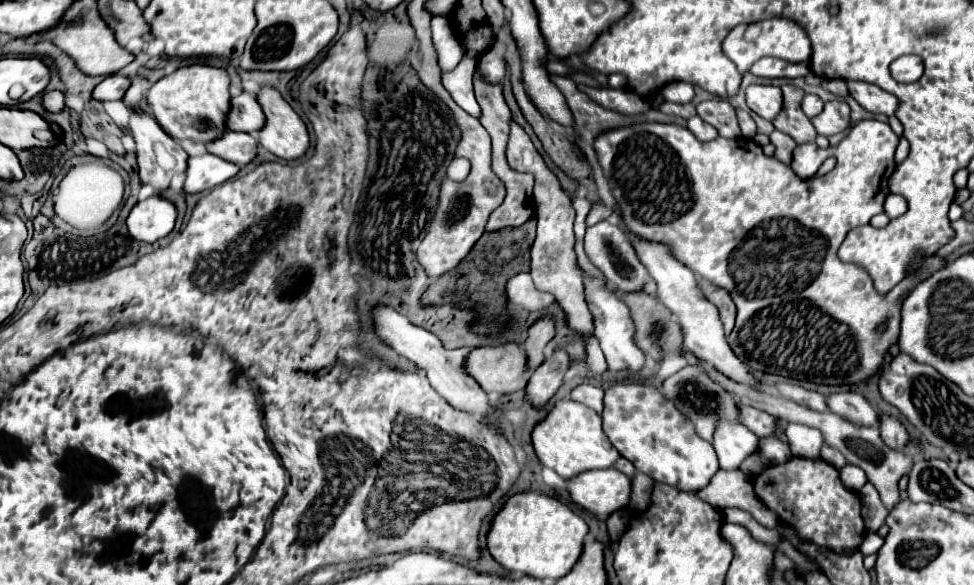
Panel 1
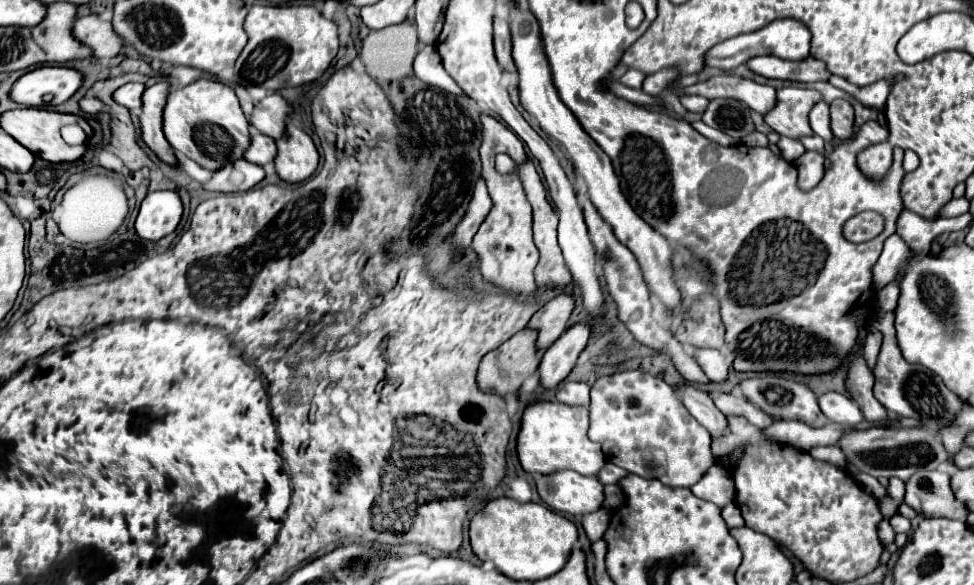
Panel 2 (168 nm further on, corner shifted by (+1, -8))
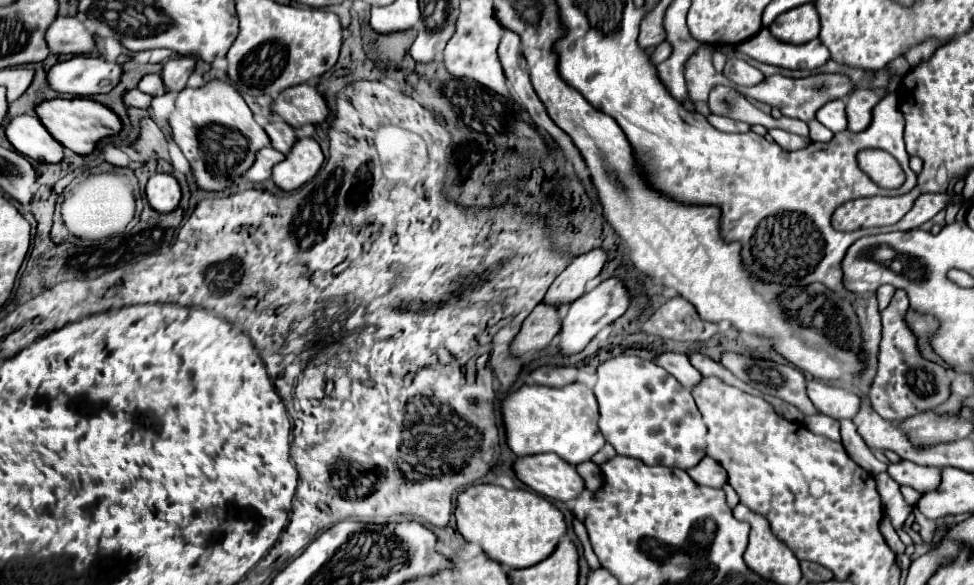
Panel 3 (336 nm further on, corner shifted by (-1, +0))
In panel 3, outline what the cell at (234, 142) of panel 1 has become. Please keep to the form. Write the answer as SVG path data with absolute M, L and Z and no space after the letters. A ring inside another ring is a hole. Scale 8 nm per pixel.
M278 116L273 117L272 122L270 122L264 130L266 130L266 134L270 136L272 146L274 146L276 150L280 150L280 152L286 152L286 154L290 152L290 148L294 146L294 142L298 140L294 128L292 128L290 124L286 124L286 122Z

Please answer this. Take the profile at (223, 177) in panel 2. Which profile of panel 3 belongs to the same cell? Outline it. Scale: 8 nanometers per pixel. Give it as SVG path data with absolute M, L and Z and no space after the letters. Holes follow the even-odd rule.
M268 146L268 148L262 148L262 150L258 152L258 156L256 156L254 166L252 166L244 176L250 178L252 182L264 182L264 180L270 178L274 164L282 162L284 158L286 158L286 156L284 156L282 152L270 148L270 146Z

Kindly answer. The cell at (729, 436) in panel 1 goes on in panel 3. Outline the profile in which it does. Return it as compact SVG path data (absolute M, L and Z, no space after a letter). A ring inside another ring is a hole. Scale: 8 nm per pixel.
M664 352L664 354L658 354L654 358L654 362L658 366L662 366L666 372L670 372L682 386L696 386L702 378L702 374L690 364L688 356L686 354L678 354L678 352Z

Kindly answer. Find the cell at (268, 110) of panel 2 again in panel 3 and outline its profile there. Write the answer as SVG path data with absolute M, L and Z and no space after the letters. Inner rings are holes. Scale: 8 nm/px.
M316 84L290 86L274 100L274 114L284 118L292 128L306 124L320 124L328 118L330 110L324 94Z

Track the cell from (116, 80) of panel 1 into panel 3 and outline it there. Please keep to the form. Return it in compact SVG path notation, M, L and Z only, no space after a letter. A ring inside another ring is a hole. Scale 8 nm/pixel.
M148 74L140 80L138 88L146 94L152 94L152 96L162 96L166 94L166 86L162 84L162 76L160 74Z

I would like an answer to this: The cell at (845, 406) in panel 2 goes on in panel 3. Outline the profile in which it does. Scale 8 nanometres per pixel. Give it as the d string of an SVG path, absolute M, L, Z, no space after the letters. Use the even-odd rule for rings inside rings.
M810 380L806 384L808 396L812 404L818 408L818 412L832 416L832 418L852 418L860 408L860 396L854 392L848 392L844 388L836 388L818 380Z

